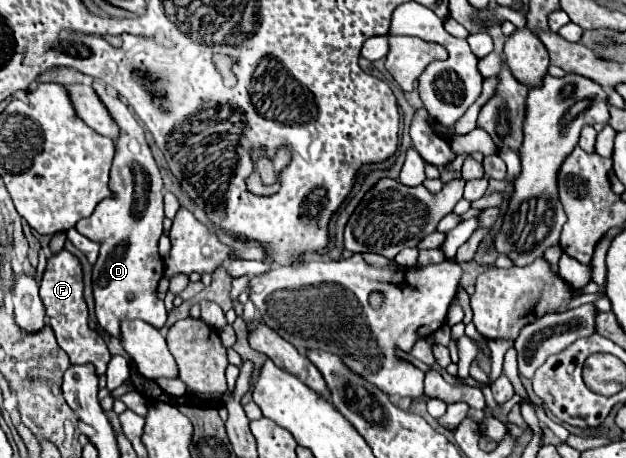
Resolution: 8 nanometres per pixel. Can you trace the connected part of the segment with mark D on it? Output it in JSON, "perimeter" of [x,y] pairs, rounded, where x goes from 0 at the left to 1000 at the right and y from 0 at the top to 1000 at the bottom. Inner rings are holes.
{"perimeter":[[[152,177],[149,194],[193,277],[193,299],[184,312],[184,347],[174,395],[181,430],[158,439],[149,469],[120,491],[129,513],[161,535],[158,566],[149,579],[152,688],[158,710],[181,736],[190,736],[190,710],[203,697],[225,697],[257,718],[267,701],[267,679],[264,670],[248,666],[251,618],[260,605],[260,561],[251,544],[251,526],[262,509],[257,491],[264,476],[260,391],[232,308],[232,286],[206,234],[168,181]],[[206,644],[216,653],[203,653]]]}

